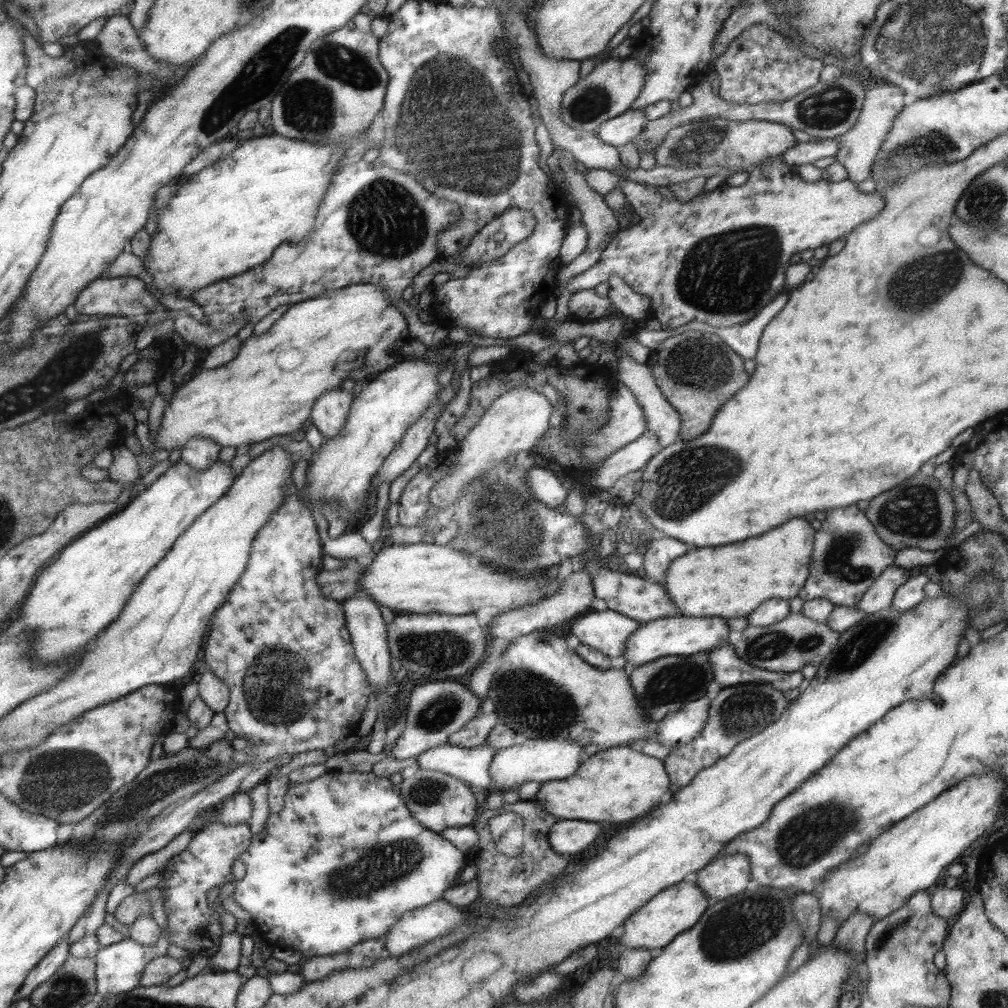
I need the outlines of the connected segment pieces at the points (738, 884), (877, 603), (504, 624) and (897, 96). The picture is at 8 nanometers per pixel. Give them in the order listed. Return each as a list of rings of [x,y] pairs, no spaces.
[[[743,854],[715,857],[696,872],[695,884],[709,902],[743,892],[750,880],[748,858]]]
[[[895,564],[884,568],[871,586],[859,597],[854,607],[864,614],[871,615],[889,607],[895,589],[901,586],[909,577],[909,569],[899,568]]]
[[[585,567],[575,572],[571,571],[563,581],[559,582],[559,586],[550,596],[546,596],[543,600],[531,606],[516,608],[493,616],[487,624],[489,636],[492,639],[514,640],[517,636],[527,635],[529,632],[537,631],[538,629],[545,630],[573,622],[579,615],[594,610],[590,605],[593,597],[594,590],[591,575],[585,570]]]
[[[878,81],[873,89],[869,89],[865,93],[862,109],[855,124],[848,131],[834,138],[837,141],[837,147],[839,147],[835,162],[845,168],[847,180],[858,184],[863,180],[872,178],[874,175],[875,155],[877,155],[887,132],[890,131],[893,119],[901,112],[907,102],[905,98],[908,97],[901,92],[899,87],[883,81]]]

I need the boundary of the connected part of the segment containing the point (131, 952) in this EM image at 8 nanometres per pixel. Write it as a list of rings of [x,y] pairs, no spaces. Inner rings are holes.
[[[163,930],[161,938],[153,946],[141,944],[129,936],[121,942],[102,947],[96,956],[98,997],[119,996],[123,992],[139,988],[141,980],[143,980],[143,972],[145,972],[147,965],[158,956],[165,954],[169,946],[171,946],[170,940],[168,936],[164,935]]]

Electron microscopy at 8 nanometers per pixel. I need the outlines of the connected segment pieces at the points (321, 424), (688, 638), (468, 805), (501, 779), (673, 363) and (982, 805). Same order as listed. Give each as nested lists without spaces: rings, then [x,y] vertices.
[[[340,387],[324,392],[313,403],[308,420],[317,428],[323,439],[338,436],[354,397],[355,392],[349,393]]]
[[[674,614],[653,621],[641,623],[641,626],[631,632],[625,639],[622,657],[627,664],[639,666],[661,656],[681,656],[685,654],[701,653],[710,648],[728,642],[729,627],[725,625],[725,619],[721,616],[685,616]]]
[[[415,770],[407,778],[403,778],[398,785],[399,798],[415,817],[415,820],[433,832],[440,833],[446,828],[455,826],[469,826],[477,815],[477,802],[475,794],[468,786],[451,776],[443,775],[435,771]]]
[[[537,739],[537,740],[518,740],[511,746],[497,749],[489,761],[487,775],[489,775],[490,786],[487,791],[509,791],[517,788],[517,785],[524,782],[547,782],[550,780],[563,780],[571,776],[577,770],[579,752],[581,748],[572,739]]]
[[[688,330],[670,336],[650,349],[646,362],[664,399],[679,413],[678,438],[683,442],[702,435],[723,401],[748,381],[743,359],[712,332]]]
[[[983,771],[962,778],[957,784],[941,791],[939,796],[924,804],[921,808],[911,812],[909,816],[894,822],[883,834],[874,838],[862,855],[855,854],[844,862],[823,881],[818,896],[820,909],[823,915],[836,916],[840,925],[849,914],[855,911],[867,912],[876,920],[890,915],[899,908],[914,892],[935,886],[939,874],[946,869],[971,844],[976,844],[983,837],[988,836],[998,827],[998,806],[1006,803],[1002,794],[1006,782],[997,771]]]

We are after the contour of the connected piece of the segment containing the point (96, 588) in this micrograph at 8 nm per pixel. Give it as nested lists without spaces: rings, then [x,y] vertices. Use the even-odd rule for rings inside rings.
[[[179,458],[155,480],[148,489],[138,494],[113,518],[102,522],[96,528],[69,543],[55,562],[37,577],[35,586],[28,596],[21,618],[27,622],[27,630],[37,630],[39,640],[35,644],[34,659],[40,663],[56,663],[79,652],[91,640],[97,640],[101,633],[118,619],[135,594],[139,585],[169,554],[175,539],[178,539],[203,514],[229,491],[234,483],[235,472],[230,462],[215,459],[203,470],[191,468]]]

